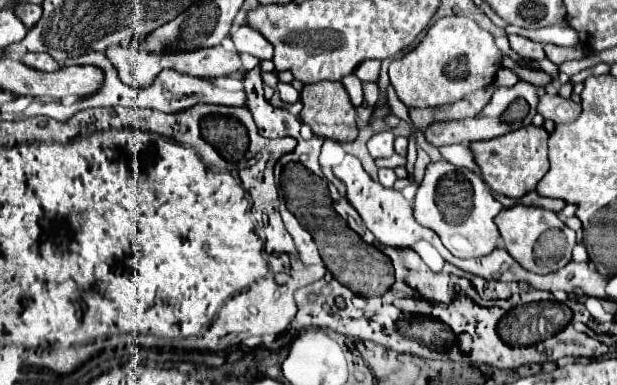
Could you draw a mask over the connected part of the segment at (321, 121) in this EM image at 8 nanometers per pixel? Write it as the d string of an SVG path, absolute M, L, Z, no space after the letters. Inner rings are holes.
M319 82L309 86L305 84L301 90L301 102L301 120L313 130L315 136L331 138L337 142L353 142L357 138L357 112L341 82Z

